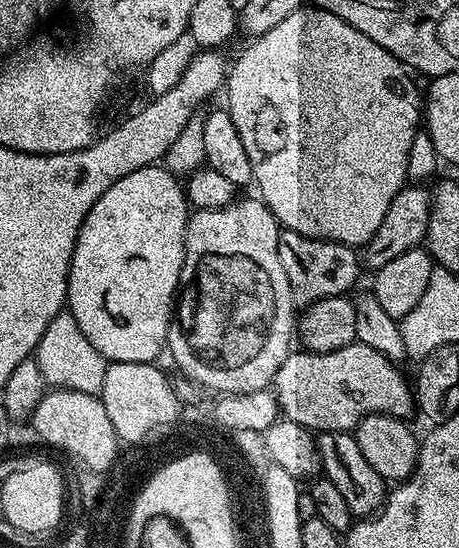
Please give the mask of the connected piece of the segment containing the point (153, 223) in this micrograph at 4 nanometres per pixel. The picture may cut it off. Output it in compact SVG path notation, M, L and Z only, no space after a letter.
M159 164L147 165L138 171L130 171L130 175L122 175L122 179L118 179L118 183L114 183L114 187L110 187L110 191L106 191L102 195L102 199L98 199L98 203L94 203L94 207L90 207L90 211L84 220L84 226L80 229L74 247L74 255L72 256L72 266L68 272L66 309L67 312L74 315L78 327L82 327L82 335L86 335L86 339L90 339L90 343L109 363L113 361L121 361L122 363L142 363L146 361L152 363L157 360L156 356L160 352L162 354L165 352L168 326L172 323L174 302L180 288L180 272L184 266L184 240L186 239L186 227L190 216L189 200L181 183L179 185L176 181L179 180L169 173L167 168L161 167Z

